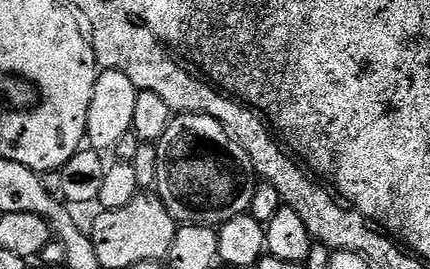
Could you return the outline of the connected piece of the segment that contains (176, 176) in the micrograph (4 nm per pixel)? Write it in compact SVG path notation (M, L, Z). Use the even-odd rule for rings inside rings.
M177 114L170 121L166 133L159 139L156 152L158 177L154 191L177 224L206 225L218 229L226 221L234 221L234 217L251 212L258 182L252 162L246 149L242 149L242 145L238 145L238 141L214 117Z

